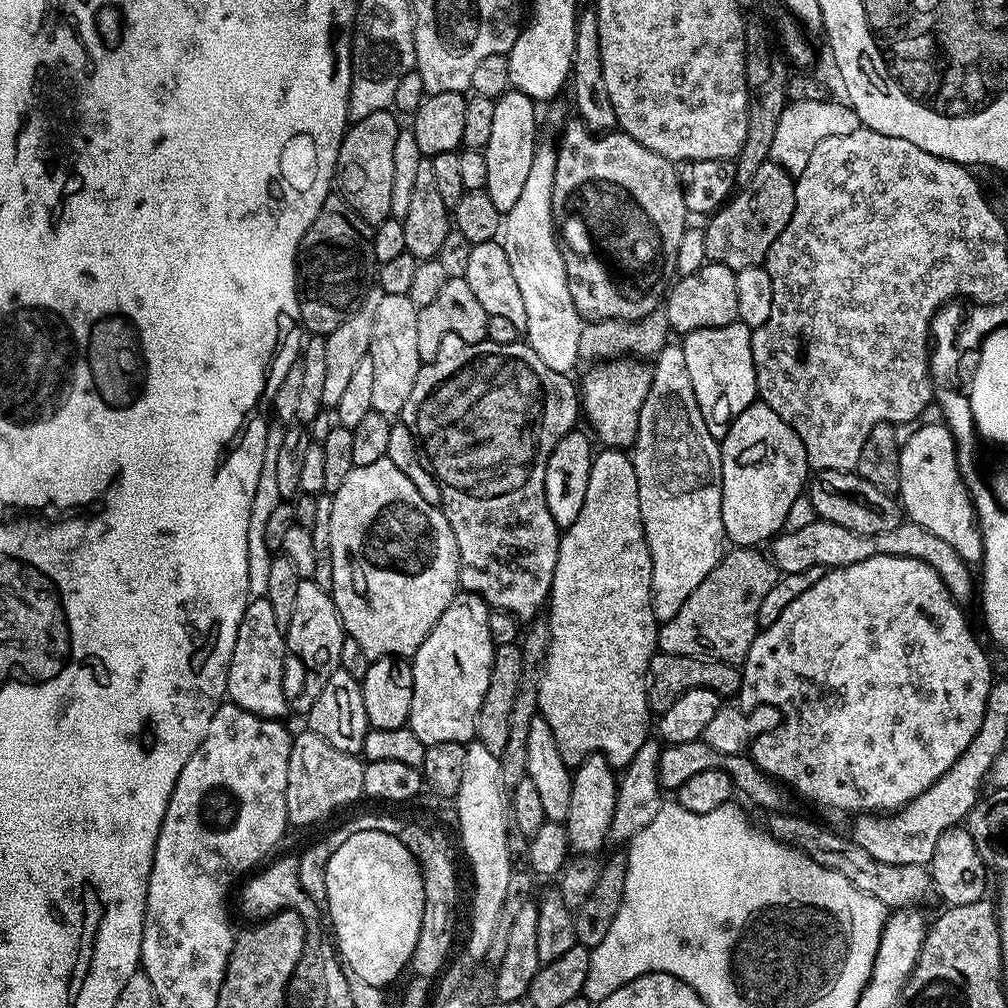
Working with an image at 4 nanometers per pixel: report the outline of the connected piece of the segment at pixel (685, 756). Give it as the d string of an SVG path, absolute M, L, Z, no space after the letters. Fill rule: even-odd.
M701 738L694 742L682 742L681 744L669 744L661 751L660 761L658 762L658 778L660 779L661 789L678 790L682 782L686 782L686 778L692 778L694 774L698 774L702 770L710 770L711 768L720 768L725 774L731 778L732 787L737 793L740 792L748 800L753 800L760 808L776 808L780 804L780 788L773 777L763 772L754 761L751 755L741 754L738 756L727 756L718 750L714 750L705 743Z

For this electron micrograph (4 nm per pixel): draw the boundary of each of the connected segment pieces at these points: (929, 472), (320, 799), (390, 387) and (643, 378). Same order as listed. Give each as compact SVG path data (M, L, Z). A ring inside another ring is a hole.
M943 423L924 424L920 429L912 430L908 439L899 445L899 503L902 512L911 523L930 530L930 534L938 534L942 542L950 542L957 554L966 561L979 561L984 554L984 544L980 541L980 530L976 518L976 509L972 506L972 498L968 494L968 485L960 479L957 471L956 455L951 433Z
M310 730L296 732L288 755L286 774L286 810L289 825L316 824L343 804L352 804L364 796L362 778L365 761L359 755L343 752Z
M381 295L372 319L367 359L374 366L374 394L370 397L372 411L389 418L399 417L422 367L418 354L418 310L408 296Z
M632 358L593 363L589 367L592 369L585 374L584 381L578 384L578 399L583 419L584 416L588 419L587 427L591 435L597 441L600 439L604 448L628 450L636 442L642 402L650 390L652 381L652 364L628 359Z

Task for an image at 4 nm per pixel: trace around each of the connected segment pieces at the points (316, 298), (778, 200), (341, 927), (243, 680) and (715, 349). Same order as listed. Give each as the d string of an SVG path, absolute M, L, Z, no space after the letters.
M329 194L321 199L320 208L314 213L296 252L296 297L300 307L300 324L305 333L327 337L328 333L338 330L338 326L346 322L346 318L356 311L360 301L364 299L373 283L376 264L372 249L372 230L373 225L367 224L344 201L343 196Z
M775 162L760 164L754 178L750 178L750 182L743 185L723 207L711 213L704 229L708 260L733 270L763 265L770 246L778 234L782 234L786 222L790 222L790 214L794 214L795 193L793 177L783 166Z
M362 830L344 836L341 841L337 848L331 849L322 873L322 892L328 895L328 916L336 931L339 959L353 977L357 976L355 979L359 983L383 989L384 984L398 979L400 971L409 967L420 937L424 917L424 883L420 877L420 862L410 854L410 850L406 850L399 835Z
M267 598L249 599L238 626L234 654L228 667L227 699L255 716L280 720L290 712L290 696L284 693L286 636L274 618L274 606Z
M742 323L699 328L683 337L682 347L686 370L690 373L690 386L698 398L698 410L706 422L706 430L718 442L728 428L757 399L754 358L752 357L752 329Z

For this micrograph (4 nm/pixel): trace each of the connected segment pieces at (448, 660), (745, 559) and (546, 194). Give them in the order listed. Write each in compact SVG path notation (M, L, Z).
M457 591L456 597L446 606L442 618L430 630L430 634L418 646L416 655L411 657L412 701L407 727L426 746L438 742L458 742L467 745L476 734L476 719L480 713L482 698L490 684L494 641L490 634L488 603L477 592Z
M736 546L725 551L718 566L702 578L698 590L682 602L682 610L659 625L659 651L679 656L702 656L706 660L743 661L758 631L758 606L777 578L776 565L755 547Z
M541 143L530 162L530 174L522 185L518 202L514 202L509 212L503 213L502 243L506 258L510 258L510 270L514 270L514 282L518 282L518 294L522 294L522 306L526 306L523 331L528 332L528 347L534 350L534 354L538 354L538 358L542 358L547 368L568 374L580 360L578 338L582 317L576 311L568 289L568 275L564 269L564 257L552 215L555 169L555 147L551 143Z

